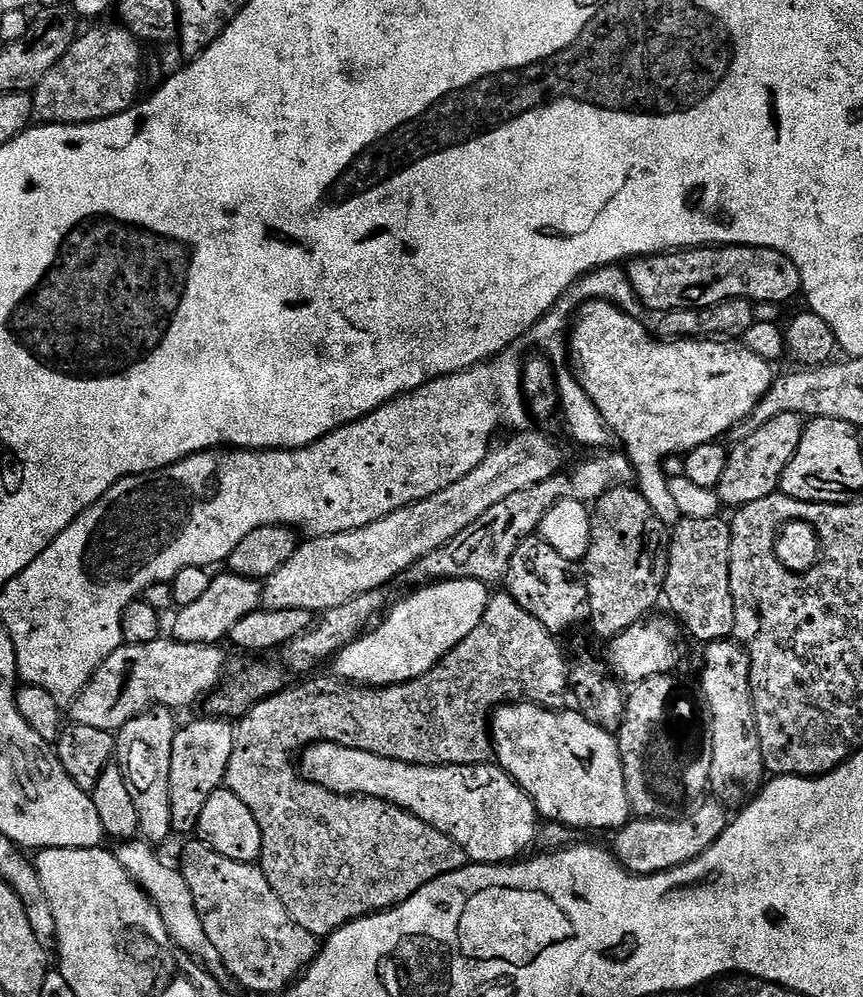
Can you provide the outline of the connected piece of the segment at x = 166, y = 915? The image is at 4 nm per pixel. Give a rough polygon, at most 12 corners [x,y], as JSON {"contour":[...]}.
{"contour":[[143,838],[114,852],[154,902],[175,947],[215,980],[228,971],[210,946],[194,894]]}

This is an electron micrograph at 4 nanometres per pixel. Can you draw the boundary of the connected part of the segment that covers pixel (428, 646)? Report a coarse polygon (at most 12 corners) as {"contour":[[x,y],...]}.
{"contour":[[438,580],[336,653],[339,679],[385,688],[426,674],[490,599]]}

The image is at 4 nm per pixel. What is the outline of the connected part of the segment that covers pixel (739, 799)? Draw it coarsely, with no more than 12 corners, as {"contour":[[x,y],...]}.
{"contour":[[704,651],[710,792],[740,806],[766,780],[748,654]]}

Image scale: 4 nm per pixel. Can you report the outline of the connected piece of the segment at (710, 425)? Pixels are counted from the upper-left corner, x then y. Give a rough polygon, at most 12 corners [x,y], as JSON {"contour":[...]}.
{"contour":[[605,300],[571,371],[666,526],[664,459],[727,437],[774,379],[720,338],[667,340]]}

